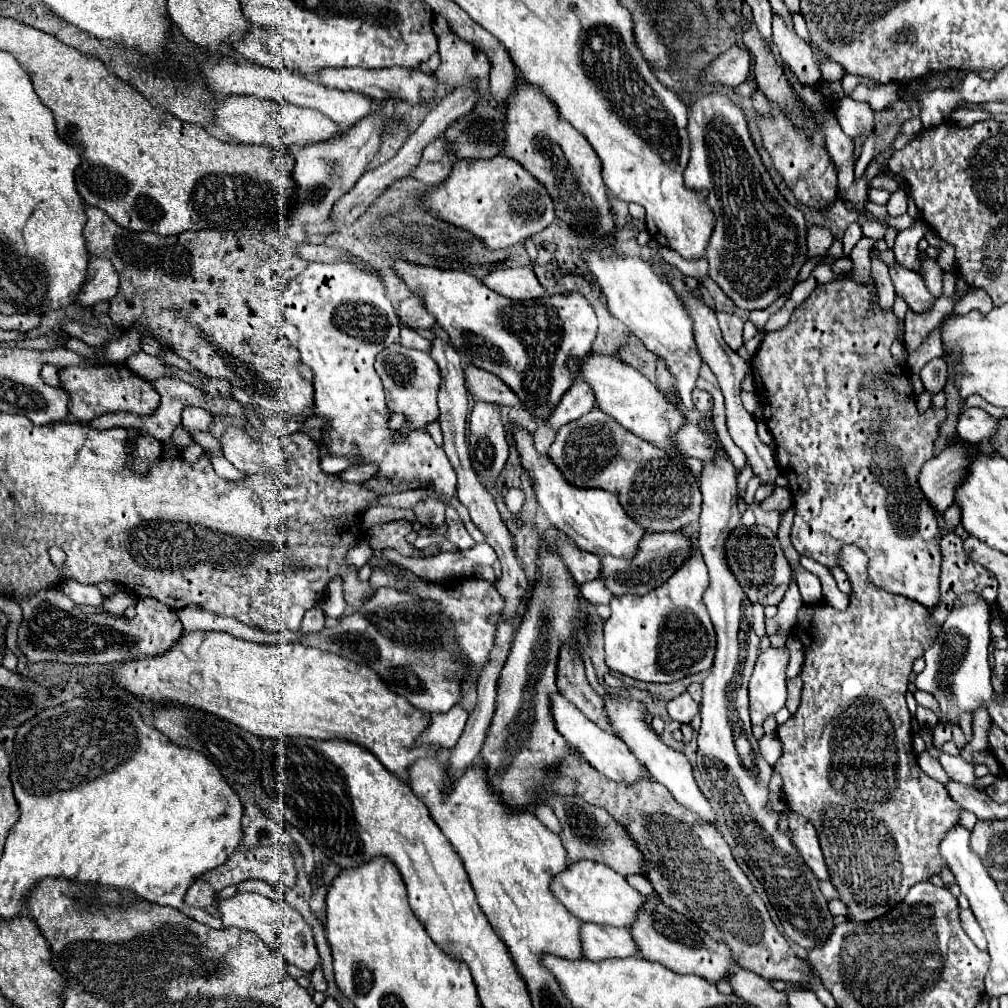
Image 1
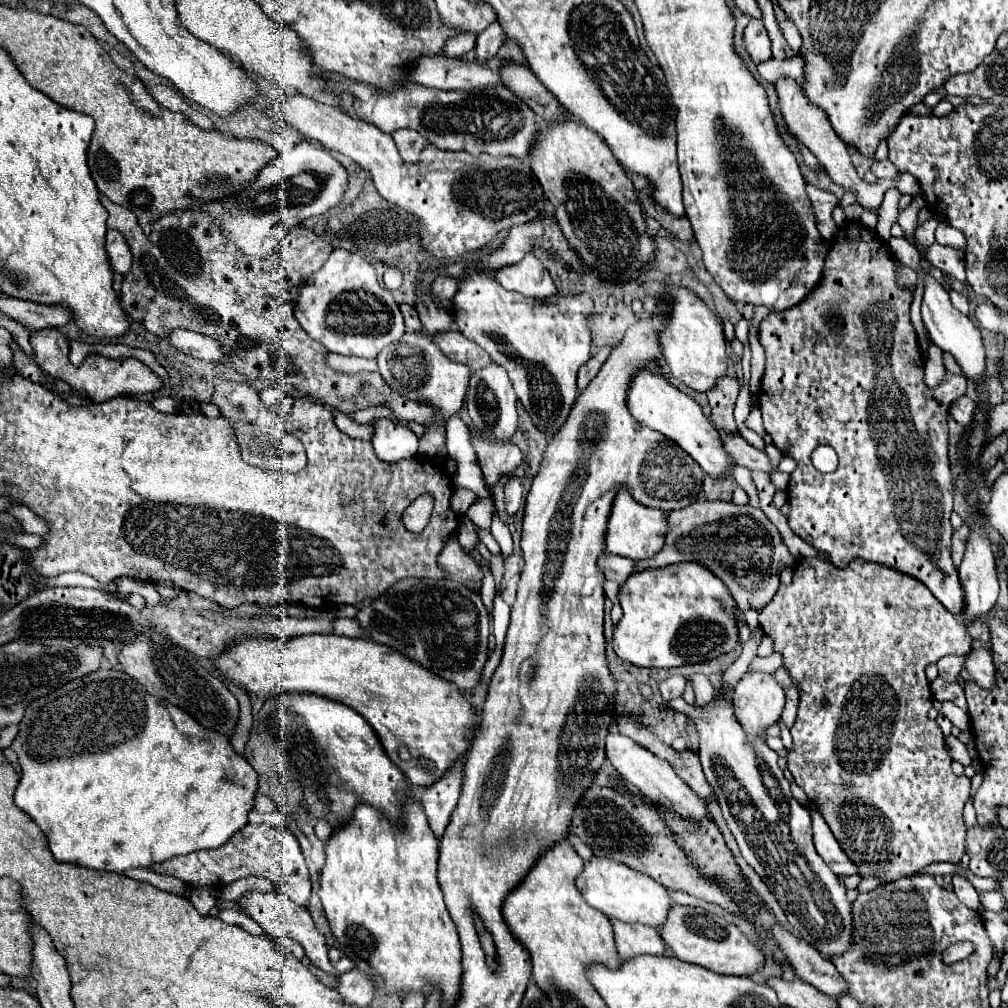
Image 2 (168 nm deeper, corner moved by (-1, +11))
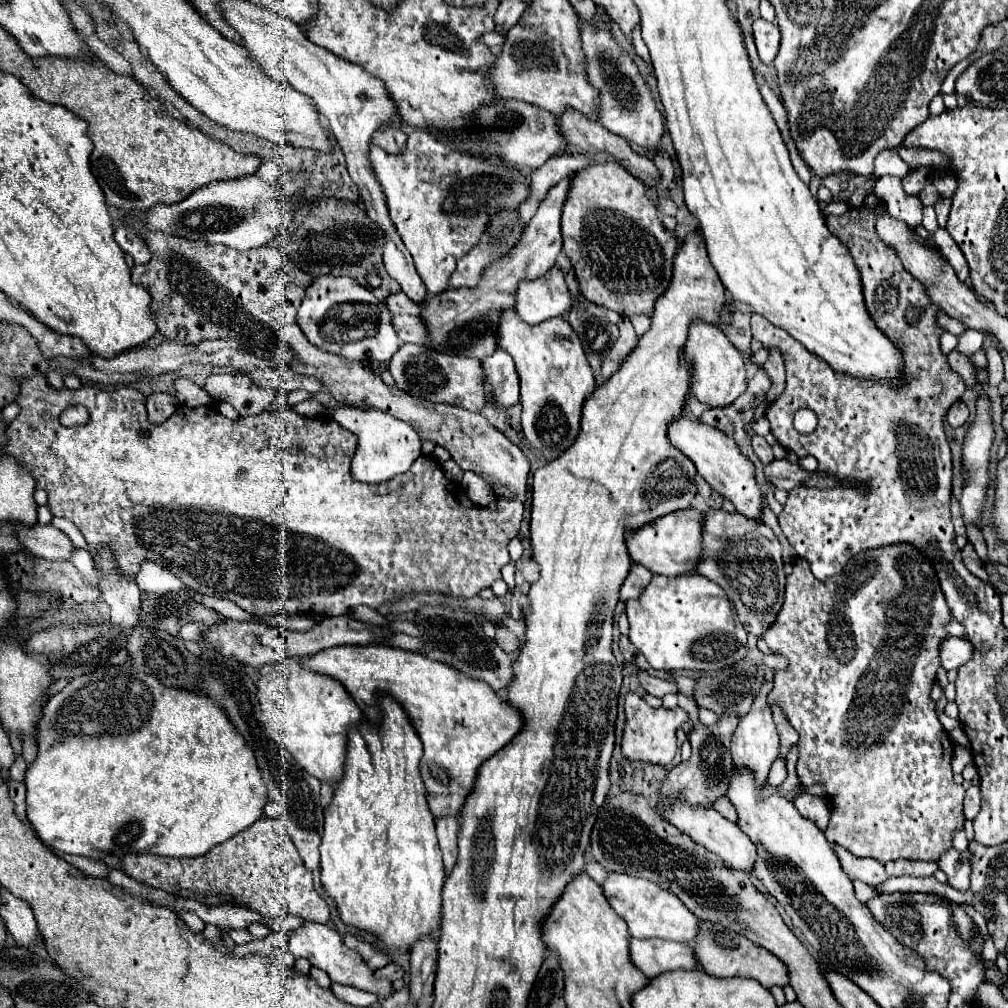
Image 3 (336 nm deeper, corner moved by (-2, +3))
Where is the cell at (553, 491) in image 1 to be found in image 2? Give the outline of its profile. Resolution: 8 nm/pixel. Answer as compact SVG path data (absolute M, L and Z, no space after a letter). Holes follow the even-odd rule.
M620 489L614 497L614 505L612 505L612 511L610 511L610 521L608 521L608 527L606 527L606 537L604 537L606 551L614 553L614 555L630 557L634 561L654 557L654 553L658 553L662 549L662 543L664 543L666 515L668 513L664 513L664 511L650 509L650 507L644 507L644 505L636 503L632 499L632 495L626 493L626 489Z

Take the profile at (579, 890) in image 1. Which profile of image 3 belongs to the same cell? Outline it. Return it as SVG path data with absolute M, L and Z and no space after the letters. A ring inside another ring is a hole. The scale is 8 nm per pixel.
M609 873L603 893L609 901L609 905L615 909L615 913L625 919L631 937L635 939L669 939L679 943L695 943L695 937L699 933L701 921L675 897L671 891L661 889L653 881L631 877L625 873Z

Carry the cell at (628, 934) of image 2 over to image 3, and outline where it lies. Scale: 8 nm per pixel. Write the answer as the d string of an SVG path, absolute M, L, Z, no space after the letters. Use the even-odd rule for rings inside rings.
M631 939L631 961L651 979L665 971L699 967L691 945L663 939Z

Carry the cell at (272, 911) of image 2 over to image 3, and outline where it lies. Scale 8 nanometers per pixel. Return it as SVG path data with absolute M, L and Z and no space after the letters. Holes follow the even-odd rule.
M307 921L305 927L295 929L293 935L291 935L291 953L293 953L293 957L309 959L309 963L313 967L319 967L321 971L325 971L329 975L329 979L335 981L335 983L343 983L343 985L357 987L361 991L375 993L379 999L385 999L395 991L393 983L389 979L377 979L375 971L365 963L365 959L355 949L349 949L343 943L343 935L329 925Z

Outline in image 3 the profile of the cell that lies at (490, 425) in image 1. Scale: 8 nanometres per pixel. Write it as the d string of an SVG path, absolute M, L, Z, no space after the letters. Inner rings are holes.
M497 349L491 357L483 361L487 381L485 395L487 403L497 409L507 409L519 401L519 375L515 363L503 349Z

